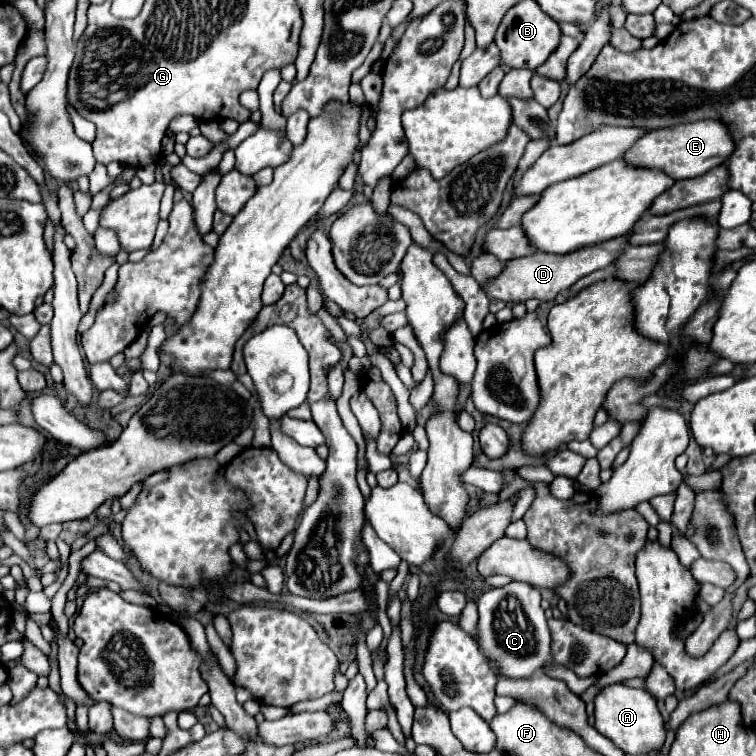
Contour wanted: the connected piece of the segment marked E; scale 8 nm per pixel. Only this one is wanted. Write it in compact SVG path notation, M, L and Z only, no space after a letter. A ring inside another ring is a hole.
M696 120L686 124L676 124L670 128L652 130L644 140L638 140L632 146L632 152L624 156L624 160L632 166L650 166L656 170L664 170L674 180L686 180L696 178L708 172L714 166L724 164L732 152L736 150L736 142L732 138L732 132L722 120Z

